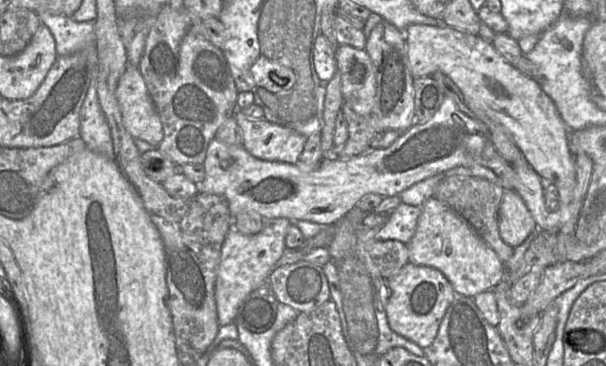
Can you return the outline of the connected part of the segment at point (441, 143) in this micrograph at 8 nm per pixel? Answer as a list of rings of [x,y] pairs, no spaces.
[[[445,98],[439,110],[433,115],[433,117],[423,124],[414,124],[408,130],[402,132],[396,141],[385,149],[376,148],[367,153],[349,158],[349,159],[335,159],[335,158],[324,158],[320,161],[316,168],[304,171],[300,169],[297,164],[289,164],[276,161],[266,161],[258,159],[252,156],[249,152],[245,150],[241,145],[229,145],[223,143],[216,138],[214,138],[207,149],[206,158],[203,163],[205,170],[205,178],[203,181],[197,184],[198,194],[216,194],[223,196],[229,206],[229,210],[233,218],[235,218],[240,213],[245,212],[255,212],[261,215],[265,219],[275,219],[275,218],[286,218],[291,221],[306,220],[310,222],[315,222],[321,225],[335,224],[345,217],[352,209],[356,207],[357,202],[367,194],[379,194],[383,197],[397,196],[402,191],[411,187],[412,185],[429,178],[434,175],[441,174],[447,170],[455,167],[463,166],[470,167],[474,161],[476,161],[482,154],[486,142],[488,141],[489,129],[487,126],[478,120],[477,118],[472,118],[467,114],[461,112],[456,104],[456,102],[451,98]]]

